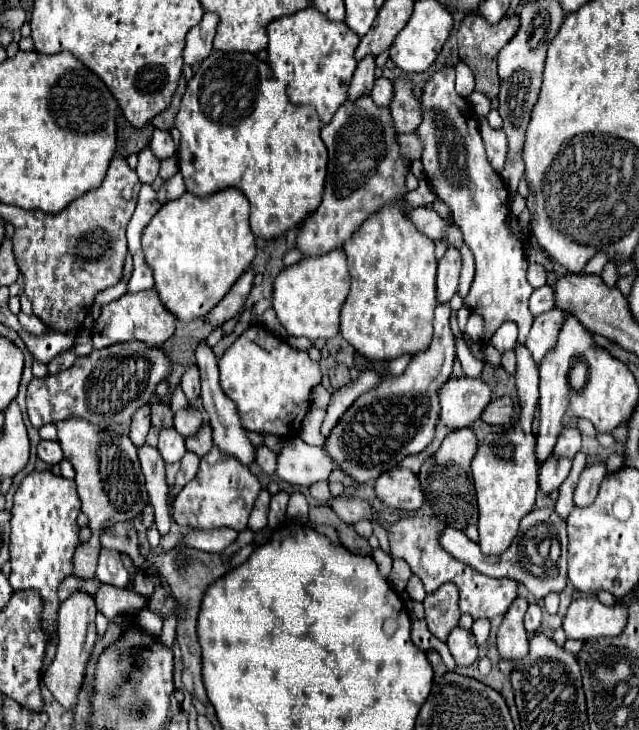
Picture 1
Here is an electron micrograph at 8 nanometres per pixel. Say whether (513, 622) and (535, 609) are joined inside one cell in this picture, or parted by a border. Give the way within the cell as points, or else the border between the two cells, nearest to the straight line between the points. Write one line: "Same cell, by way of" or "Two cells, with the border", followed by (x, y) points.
Two cells, with the border (530, 635), (527, 632), (527, 630), (525, 630), (524, 617), (527, 613), (528, 607), (530, 606), (531, 602)

